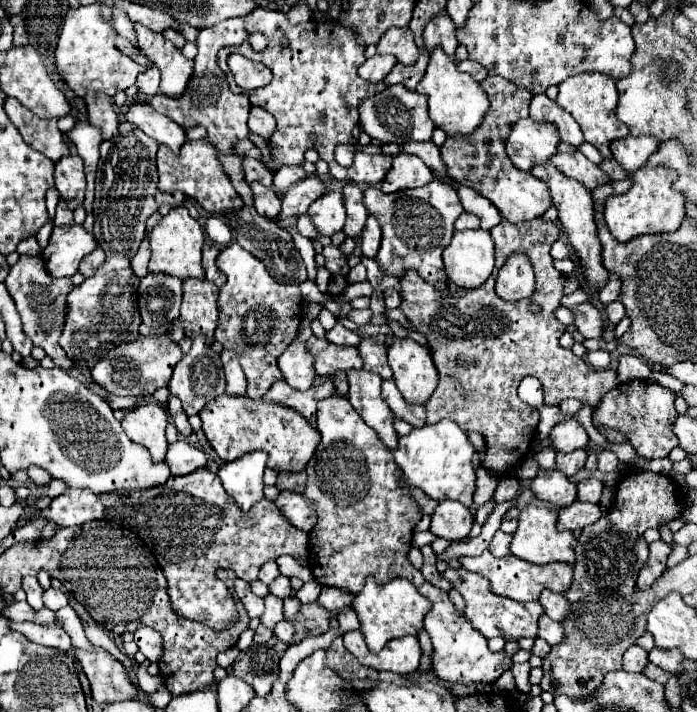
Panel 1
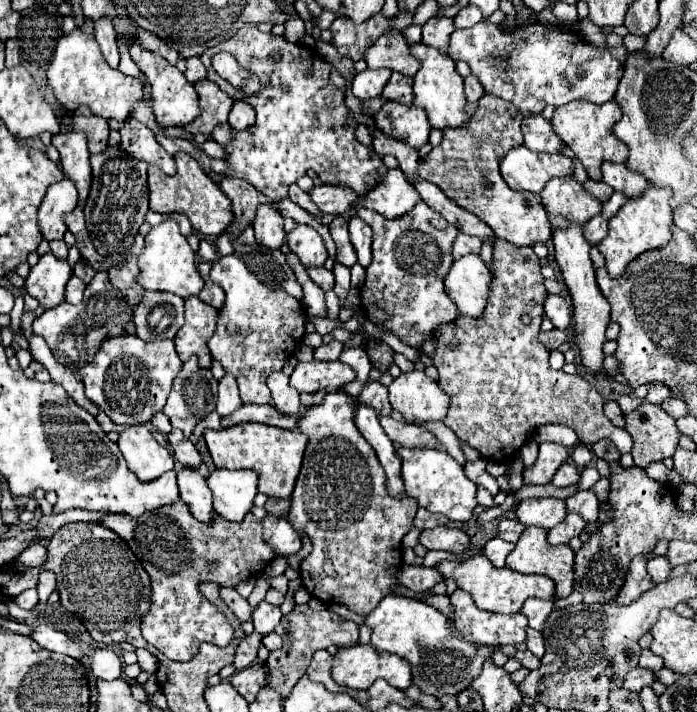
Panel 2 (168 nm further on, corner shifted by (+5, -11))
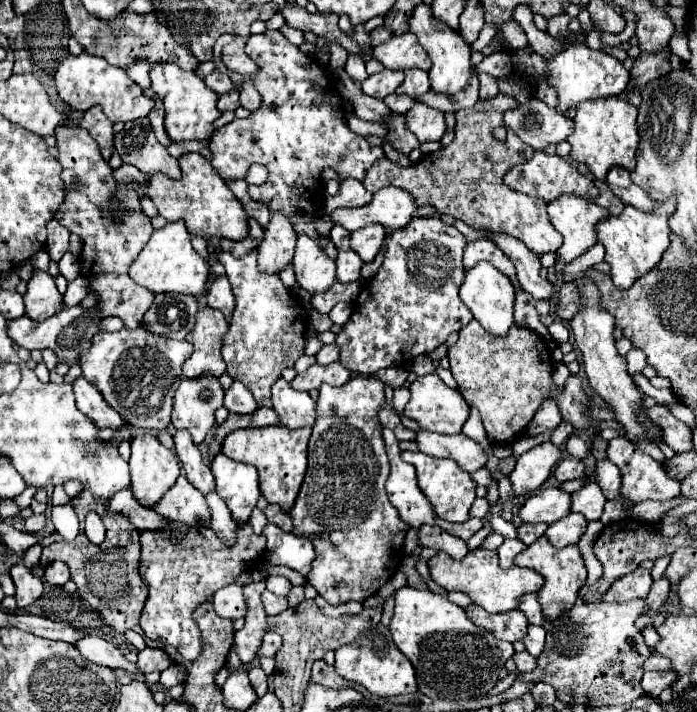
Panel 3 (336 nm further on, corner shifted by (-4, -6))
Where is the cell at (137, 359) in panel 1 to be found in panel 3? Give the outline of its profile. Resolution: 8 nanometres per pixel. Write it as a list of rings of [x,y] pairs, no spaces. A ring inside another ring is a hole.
[[[121,329],[117,333],[99,331],[93,337],[91,349],[81,355],[79,363],[83,377],[93,383],[103,399],[123,417],[125,423],[143,429],[165,429],[171,421],[173,393],[181,381],[181,365],[193,353],[187,341],[165,339],[151,331]]]

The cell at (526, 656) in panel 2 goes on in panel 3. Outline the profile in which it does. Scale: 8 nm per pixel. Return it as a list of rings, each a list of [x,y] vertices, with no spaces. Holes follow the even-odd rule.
[[[529,651],[515,653],[515,655],[513,655],[513,661],[515,661],[515,665],[517,665],[517,669],[519,669],[521,673],[533,671],[533,667],[537,667],[537,659],[535,659]]]

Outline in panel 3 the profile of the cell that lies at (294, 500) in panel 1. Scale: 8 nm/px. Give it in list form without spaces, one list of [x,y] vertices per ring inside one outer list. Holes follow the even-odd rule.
[[[273,523],[265,525],[263,535],[267,537],[267,551],[269,551],[265,555],[273,565],[287,565],[299,571],[301,575],[309,573],[311,561],[315,559],[315,549],[307,537],[287,533]]]

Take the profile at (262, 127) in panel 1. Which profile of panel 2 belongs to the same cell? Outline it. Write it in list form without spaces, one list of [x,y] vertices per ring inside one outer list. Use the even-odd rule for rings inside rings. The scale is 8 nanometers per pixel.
[[[236,100],[234,106],[232,106],[228,122],[230,122],[230,126],[234,130],[250,128],[254,124],[254,108],[248,102],[244,102],[244,100]]]

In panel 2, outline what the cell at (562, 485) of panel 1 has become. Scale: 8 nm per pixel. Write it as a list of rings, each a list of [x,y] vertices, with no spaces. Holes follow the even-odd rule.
[[[558,498],[524,500],[516,508],[516,518],[526,526],[542,526],[546,530],[560,524],[566,516],[566,502]]]

